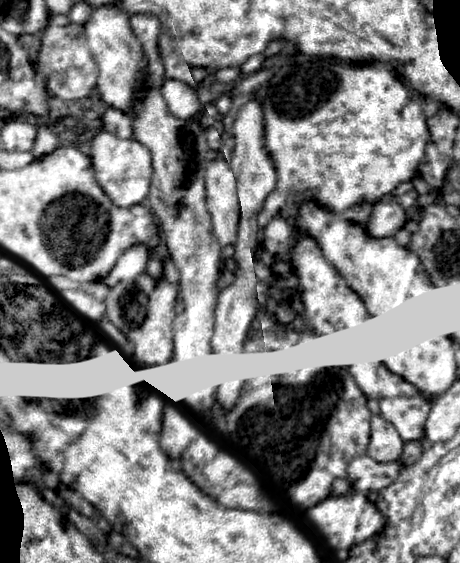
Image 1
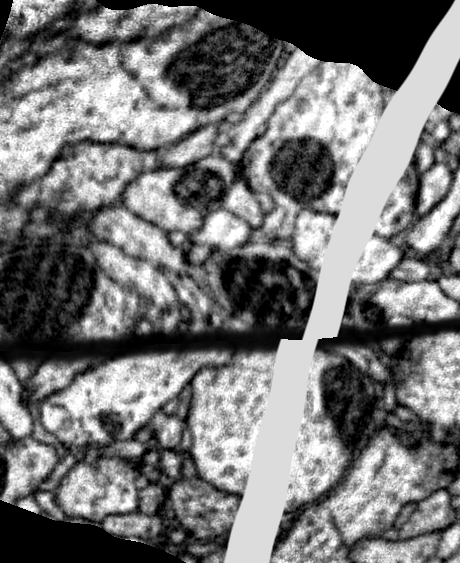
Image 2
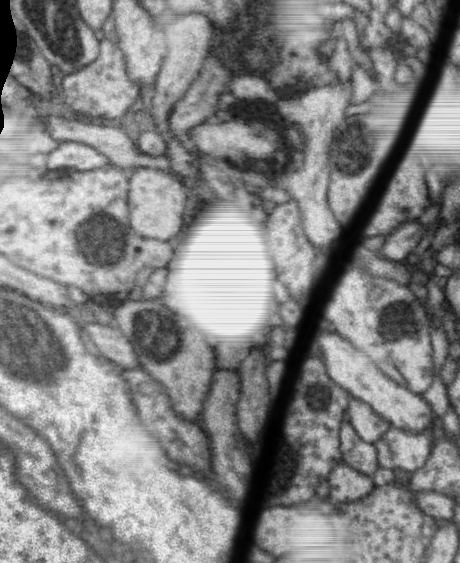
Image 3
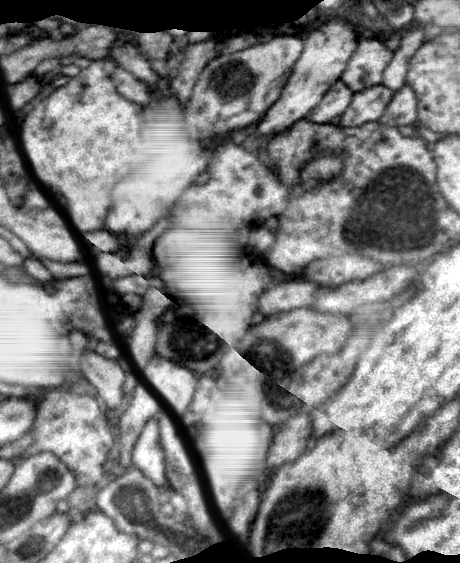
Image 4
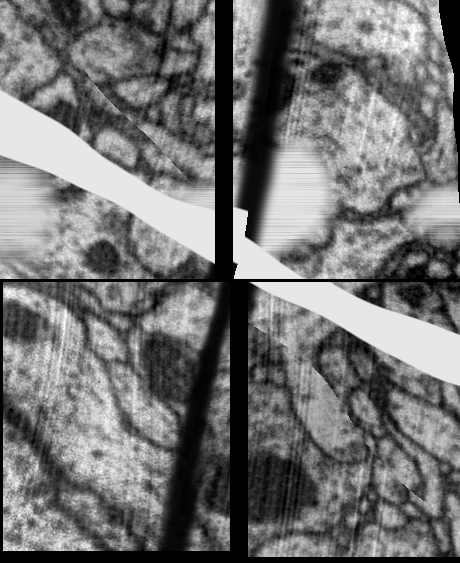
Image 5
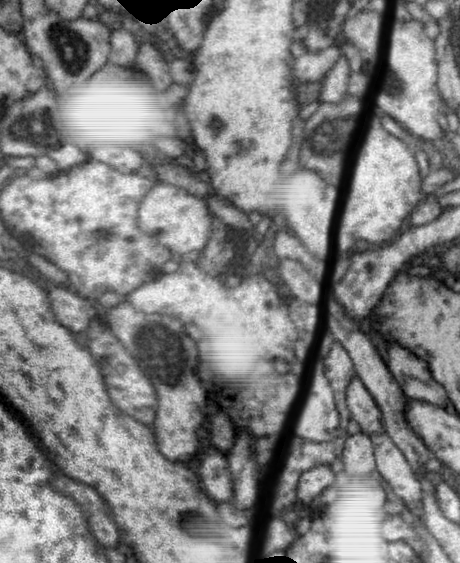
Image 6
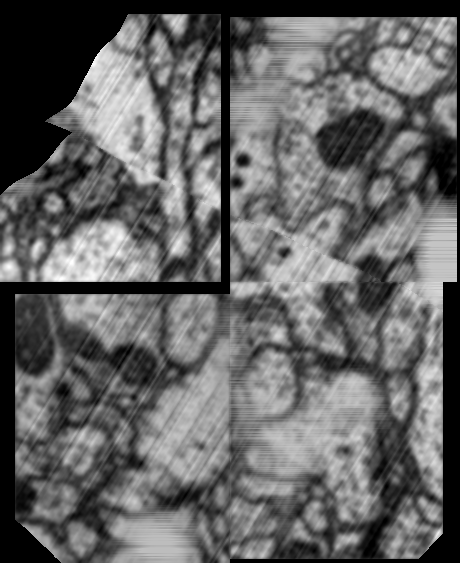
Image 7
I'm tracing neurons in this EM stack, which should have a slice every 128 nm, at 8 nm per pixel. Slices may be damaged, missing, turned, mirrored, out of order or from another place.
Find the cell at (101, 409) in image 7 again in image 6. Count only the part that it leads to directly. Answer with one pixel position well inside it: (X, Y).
(311, 67)

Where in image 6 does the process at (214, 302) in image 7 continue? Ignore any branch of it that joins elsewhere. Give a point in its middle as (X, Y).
(319, 215)

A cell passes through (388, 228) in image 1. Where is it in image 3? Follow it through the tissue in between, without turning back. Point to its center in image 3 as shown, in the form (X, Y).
(400, 244)

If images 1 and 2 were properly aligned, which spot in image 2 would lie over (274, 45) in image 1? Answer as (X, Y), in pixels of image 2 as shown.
(391, 390)

